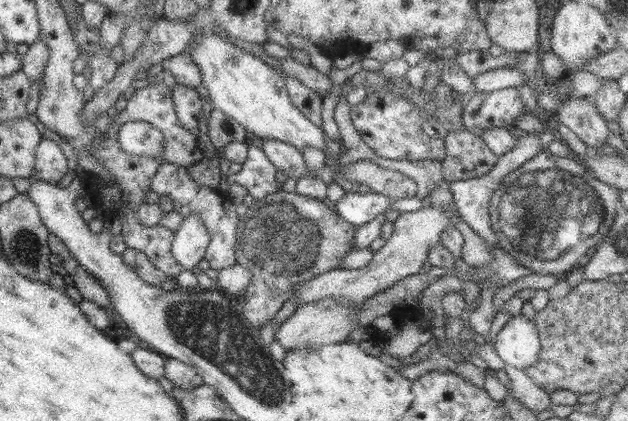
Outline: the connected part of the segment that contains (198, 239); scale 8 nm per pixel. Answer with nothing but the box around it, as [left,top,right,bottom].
[171,214,210,270]

